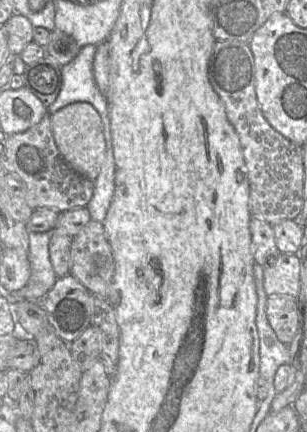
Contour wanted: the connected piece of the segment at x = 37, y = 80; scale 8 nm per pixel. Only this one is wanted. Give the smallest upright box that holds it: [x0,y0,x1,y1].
[22,56,62,108]

